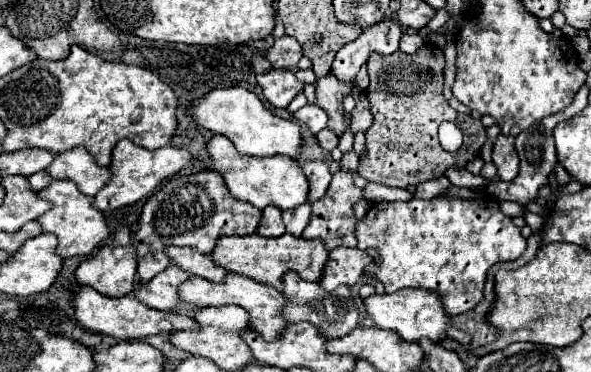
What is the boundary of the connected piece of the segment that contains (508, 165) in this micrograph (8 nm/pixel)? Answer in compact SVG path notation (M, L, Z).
M498 135L496 143L492 147L492 161L498 169L498 177L502 181L510 181L518 175L518 153L514 149L514 137Z

